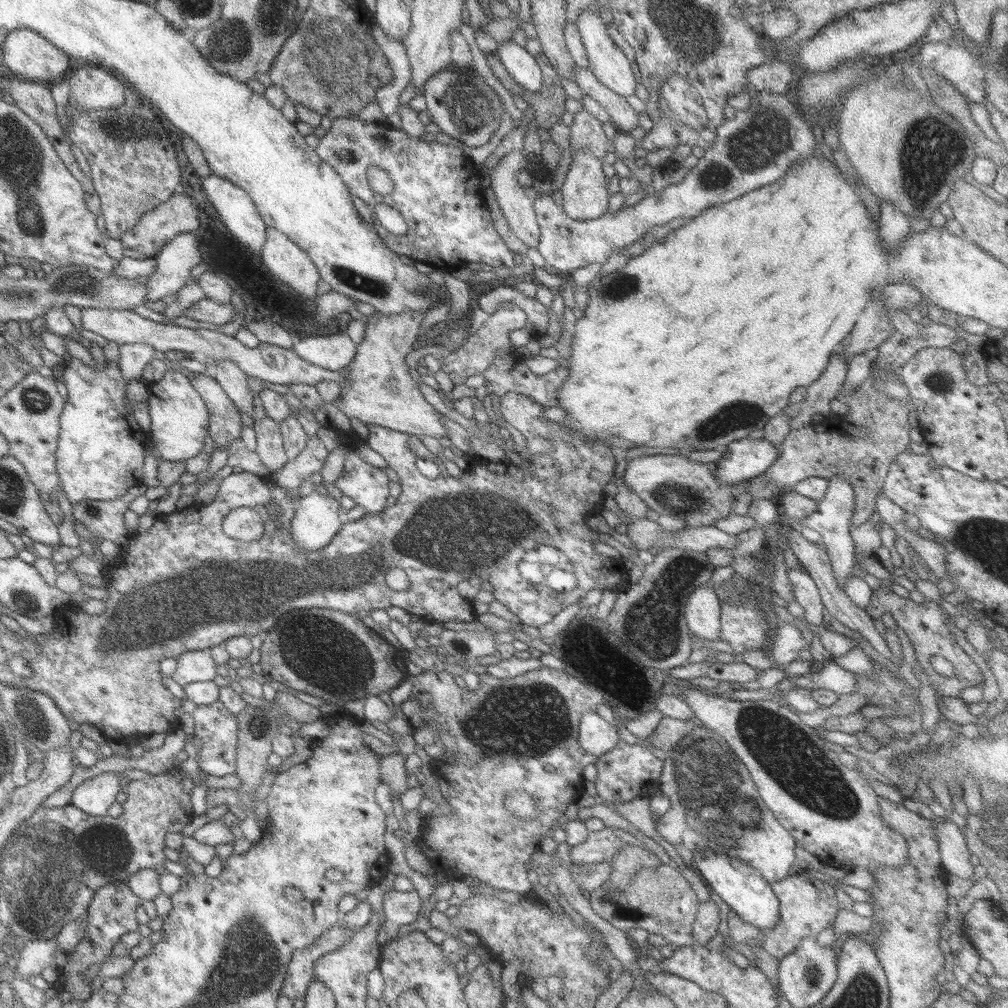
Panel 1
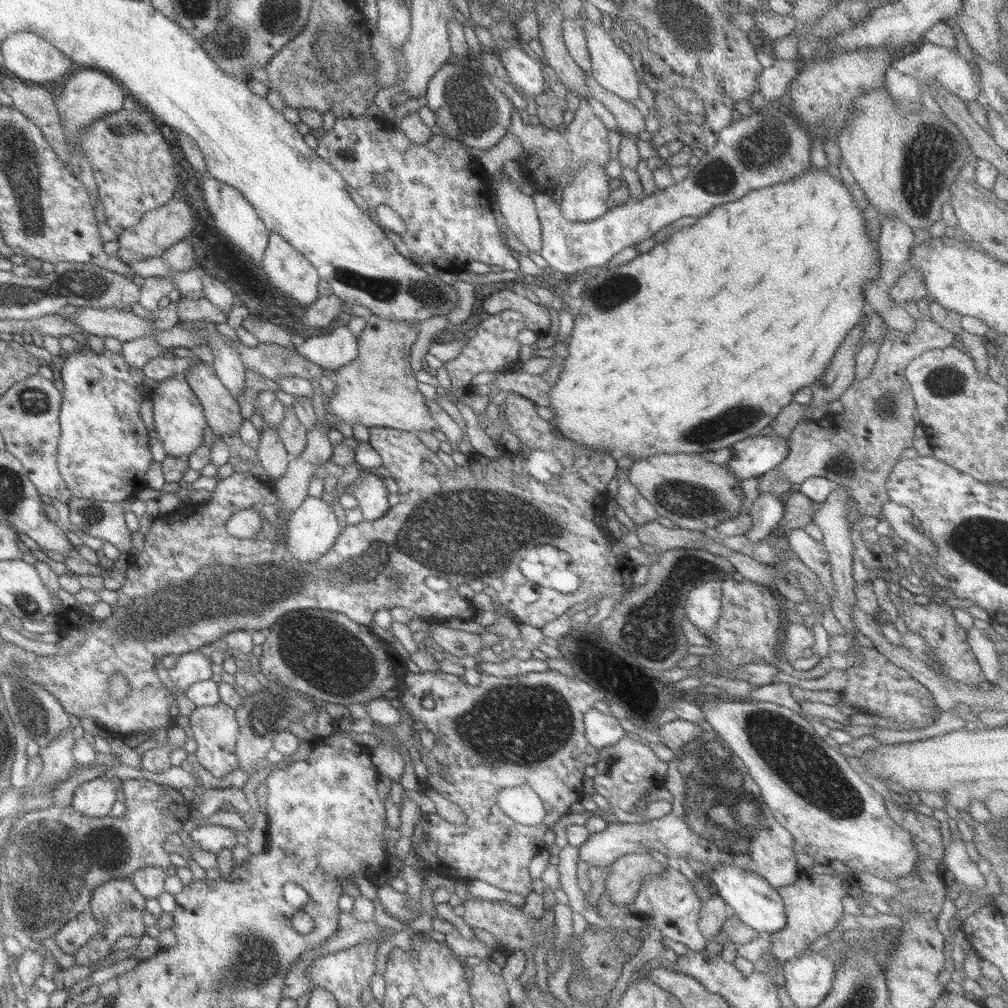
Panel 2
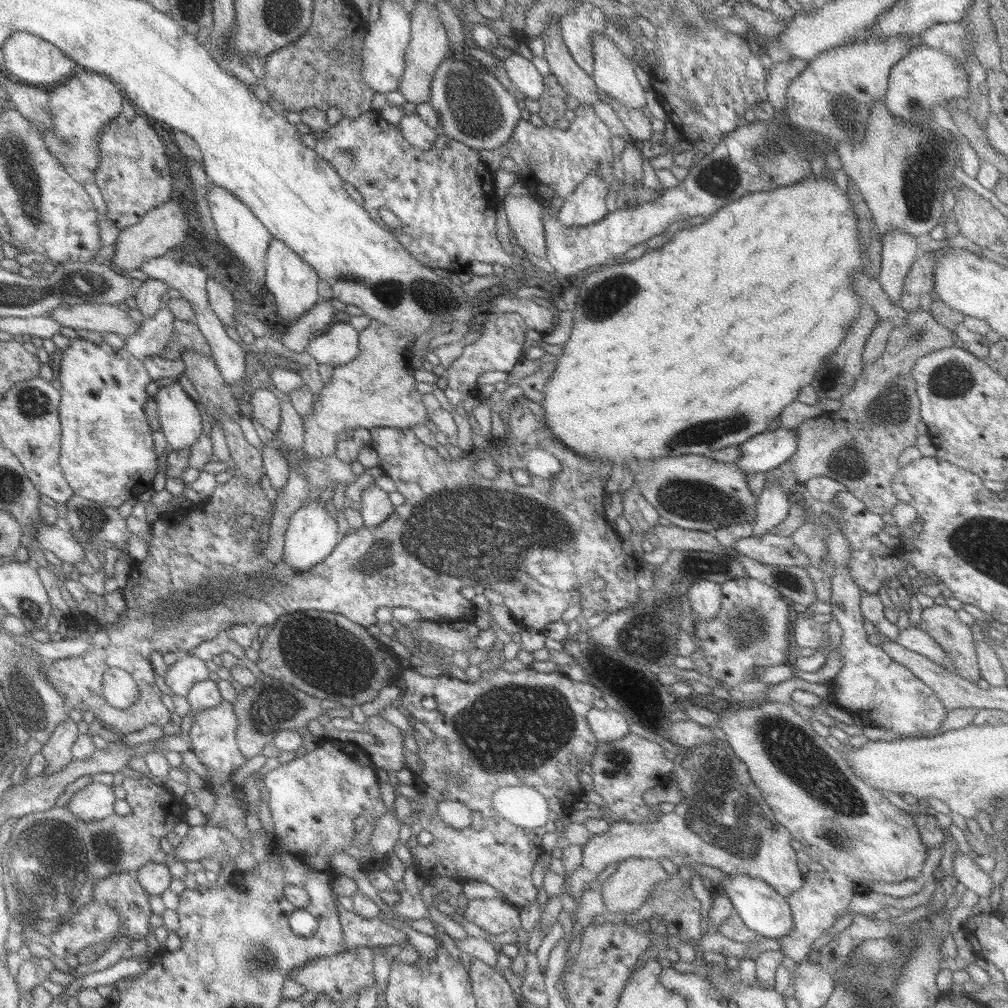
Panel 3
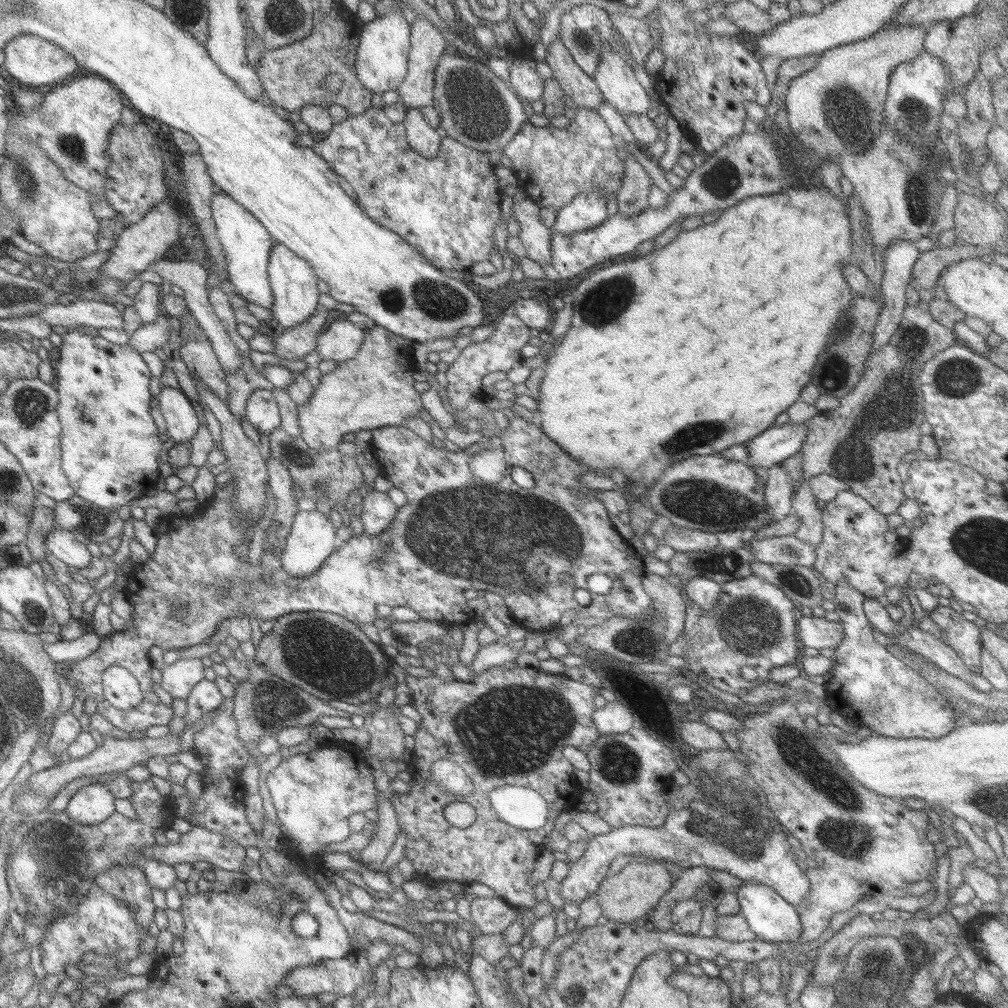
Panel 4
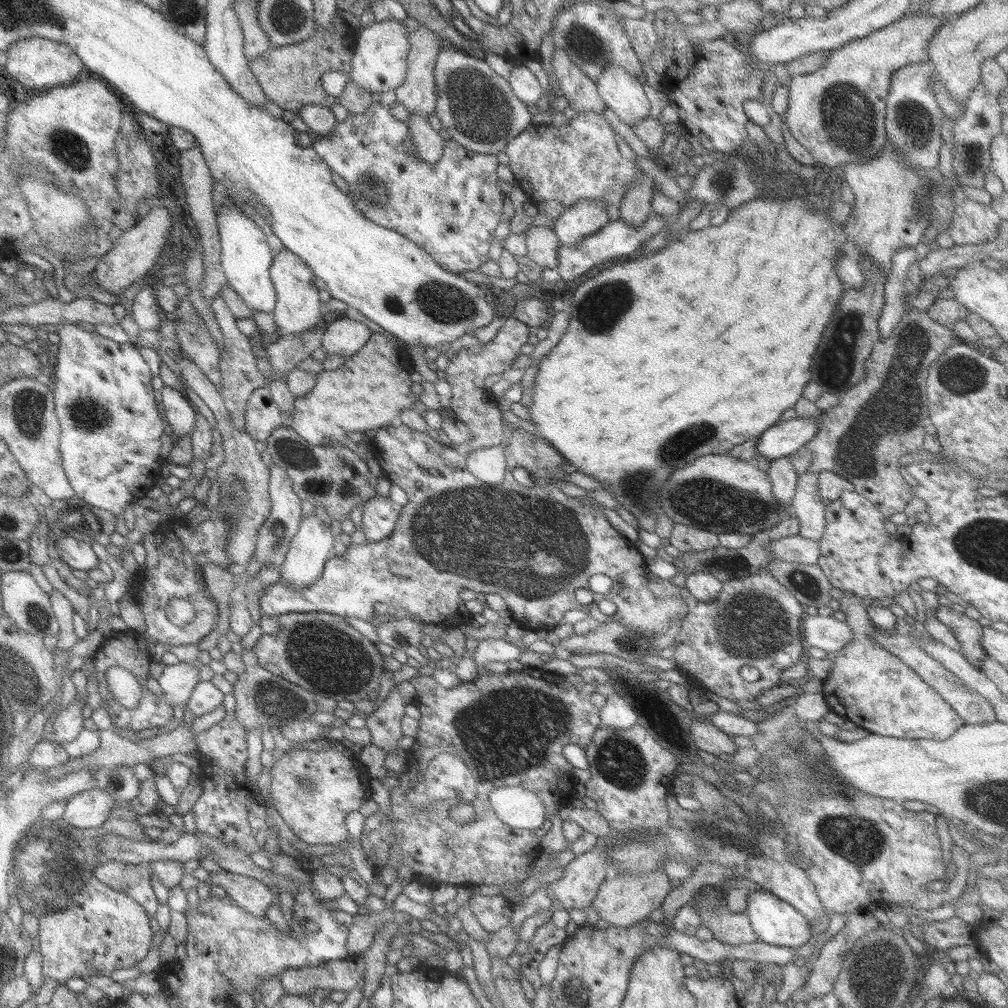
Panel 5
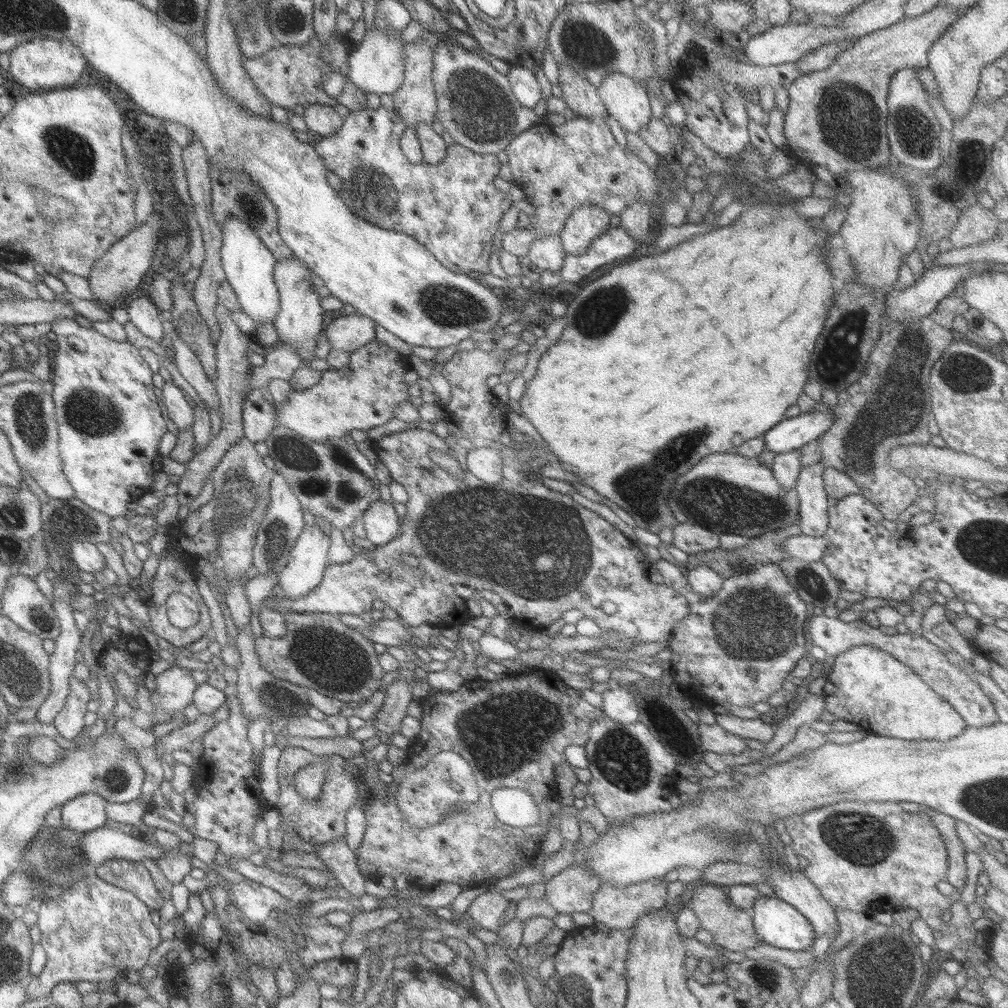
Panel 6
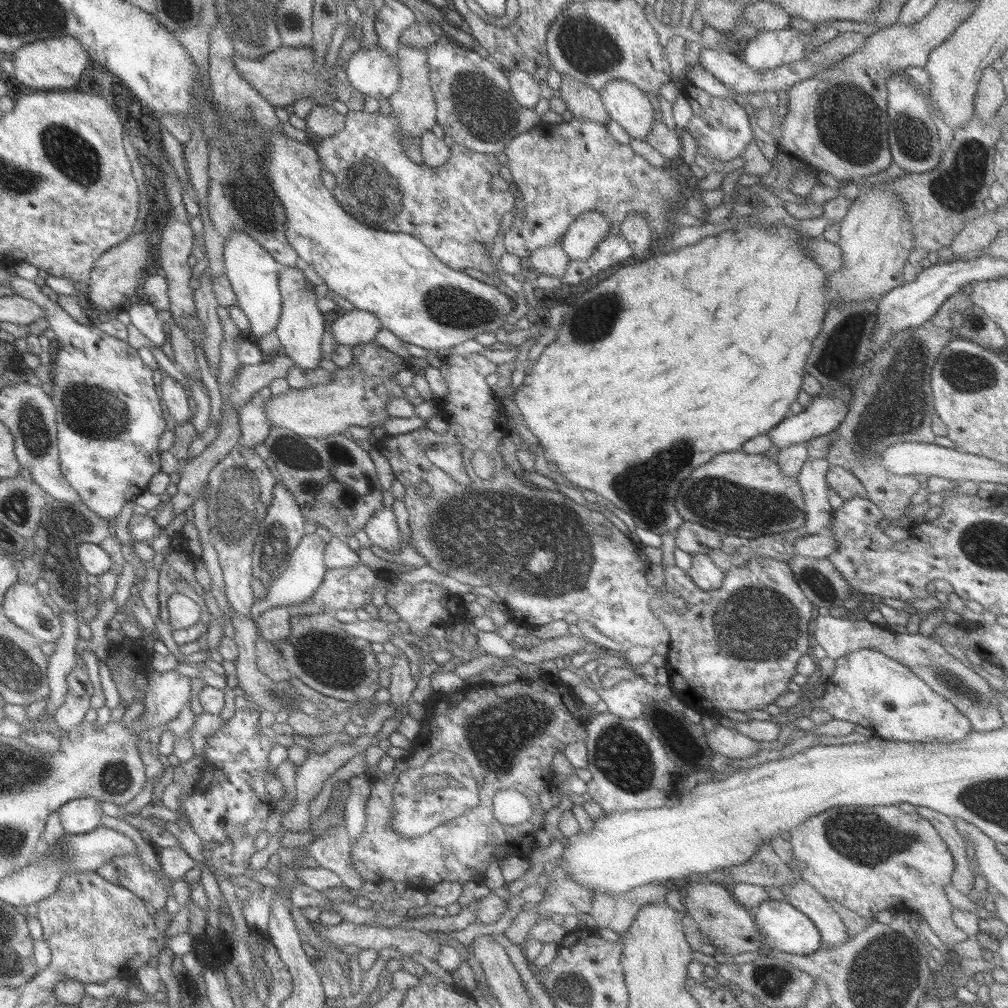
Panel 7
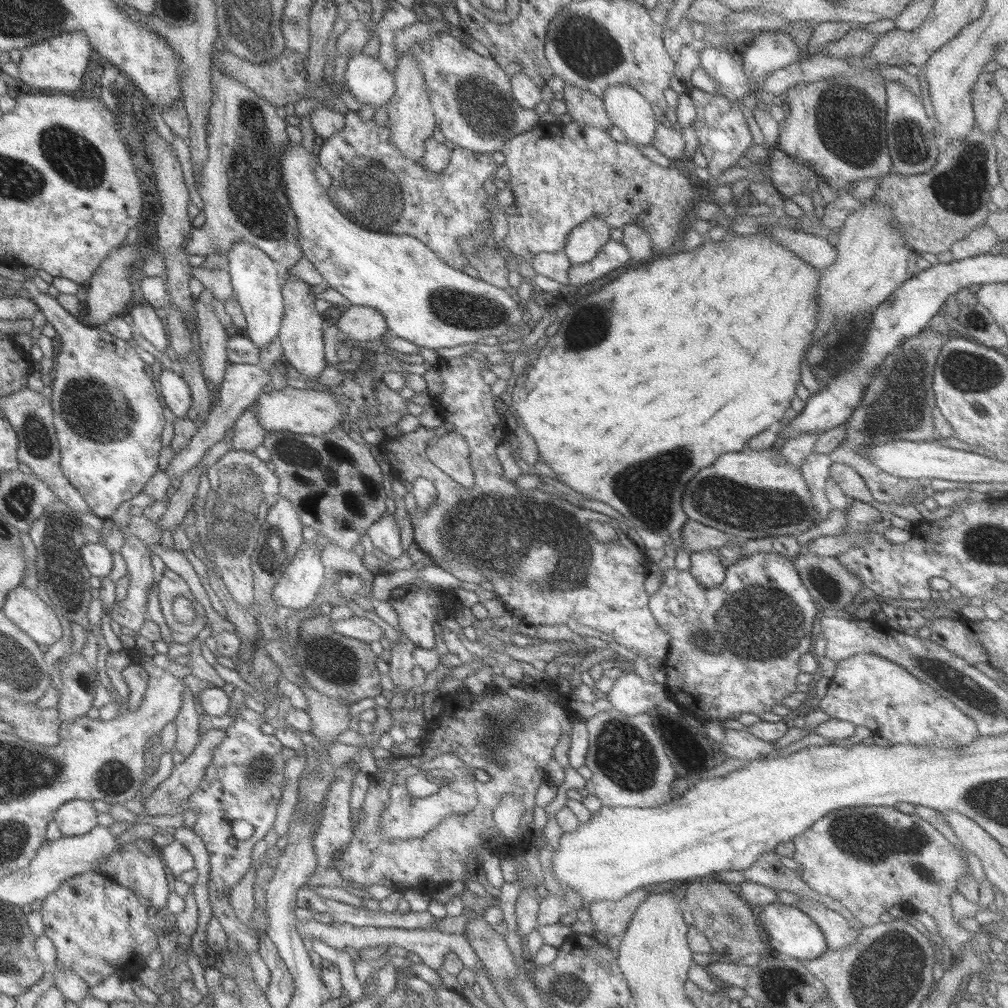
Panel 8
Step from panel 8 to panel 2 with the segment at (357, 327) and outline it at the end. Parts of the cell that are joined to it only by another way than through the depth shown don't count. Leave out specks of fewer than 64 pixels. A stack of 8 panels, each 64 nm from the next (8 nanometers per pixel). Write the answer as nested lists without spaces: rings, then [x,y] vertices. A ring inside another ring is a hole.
[[[339,325],[326,336],[309,334],[308,338],[305,338],[302,342],[295,341],[293,346],[298,355],[320,366],[322,369],[330,369],[333,373],[340,367],[348,365],[358,355],[357,339],[344,325]]]

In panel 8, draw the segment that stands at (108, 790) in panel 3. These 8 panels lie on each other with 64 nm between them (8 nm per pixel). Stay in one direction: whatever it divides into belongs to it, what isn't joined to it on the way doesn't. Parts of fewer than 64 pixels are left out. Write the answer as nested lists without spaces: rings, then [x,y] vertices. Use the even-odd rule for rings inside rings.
[[[70,800],[56,810],[54,821],[62,837],[82,837],[98,825],[94,804],[84,800]]]

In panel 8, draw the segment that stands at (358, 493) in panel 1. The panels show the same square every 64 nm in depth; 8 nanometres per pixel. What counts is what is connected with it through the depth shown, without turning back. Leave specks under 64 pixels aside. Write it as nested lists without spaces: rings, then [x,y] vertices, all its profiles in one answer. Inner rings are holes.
[[[386,513],[378,522],[370,526],[367,534],[375,548],[384,553],[385,558],[400,559],[405,552],[400,545],[399,527],[394,515]]]

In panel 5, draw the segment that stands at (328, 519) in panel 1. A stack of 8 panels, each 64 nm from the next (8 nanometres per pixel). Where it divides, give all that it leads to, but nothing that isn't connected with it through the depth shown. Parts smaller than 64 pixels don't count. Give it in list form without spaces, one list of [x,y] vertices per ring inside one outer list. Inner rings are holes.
[[[316,513],[309,517],[303,516],[300,521],[298,532],[291,540],[289,549],[287,550],[284,563],[281,565],[281,578],[289,584],[293,590],[303,590],[312,586],[323,573],[324,565],[334,556],[333,546],[335,536],[332,534],[330,527],[327,527]]]

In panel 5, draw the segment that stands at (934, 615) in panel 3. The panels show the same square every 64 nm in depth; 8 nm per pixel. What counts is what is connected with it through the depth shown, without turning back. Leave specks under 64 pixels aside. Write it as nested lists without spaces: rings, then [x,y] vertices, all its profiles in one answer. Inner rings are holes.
[[[939,606],[937,609],[936,618],[954,632],[962,648],[962,654],[970,664],[978,668],[978,664],[987,656],[980,644],[984,622],[960,614],[949,606]]]

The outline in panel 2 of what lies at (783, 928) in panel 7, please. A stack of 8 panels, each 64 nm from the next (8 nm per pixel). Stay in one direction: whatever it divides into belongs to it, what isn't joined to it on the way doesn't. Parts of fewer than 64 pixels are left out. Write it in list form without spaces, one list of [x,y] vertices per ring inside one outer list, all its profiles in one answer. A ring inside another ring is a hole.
[[[714,866],[710,876],[704,878],[706,883],[711,883],[718,889],[718,897],[732,908],[734,915],[738,917],[748,928],[758,934],[774,934],[782,930],[787,923],[784,902],[768,882],[761,876],[744,870],[739,866]]]

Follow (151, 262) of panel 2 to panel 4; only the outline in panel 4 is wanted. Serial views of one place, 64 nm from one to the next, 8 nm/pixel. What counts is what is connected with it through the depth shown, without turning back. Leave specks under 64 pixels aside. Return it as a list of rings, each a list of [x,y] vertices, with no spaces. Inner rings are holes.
[[[162,258],[160,261],[154,263],[153,270],[161,276],[164,282],[169,282],[173,290],[181,294],[186,305],[188,305],[188,311],[191,316],[198,322],[200,330],[204,332],[206,340],[210,342],[212,352],[214,352],[214,356],[216,356],[216,360],[218,360],[224,372],[235,371],[239,367],[240,362],[242,362],[242,357],[240,357],[238,349],[236,349],[236,346],[232,343],[232,339],[230,339],[228,333],[226,333],[222,322],[211,308],[207,290],[209,274],[206,272],[205,268],[202,267],[202,264],[196,262],[196,260],[183,261],[180,259],[180,261],[178,261],[172,260],[171,258]]]

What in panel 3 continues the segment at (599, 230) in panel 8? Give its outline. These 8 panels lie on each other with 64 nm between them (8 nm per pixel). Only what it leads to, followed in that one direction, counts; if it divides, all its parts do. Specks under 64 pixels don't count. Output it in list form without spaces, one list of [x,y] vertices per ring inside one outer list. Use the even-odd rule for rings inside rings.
[[[589,172],[576,190],[563,200],[557,215],[560,224],[564,228],[574,228],[600,222],[609,213],[606,207],[609,189],[597,172]]]

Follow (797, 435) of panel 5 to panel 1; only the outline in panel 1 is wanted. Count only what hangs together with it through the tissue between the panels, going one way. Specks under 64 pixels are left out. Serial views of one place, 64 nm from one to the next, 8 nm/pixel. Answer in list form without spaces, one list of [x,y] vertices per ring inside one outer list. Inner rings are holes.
[[[740,439],[724,448],[723,457],[714,466],[719,481],[732,486],[750,481],[766,472],[779,457],[779,450],[766,439]]]

